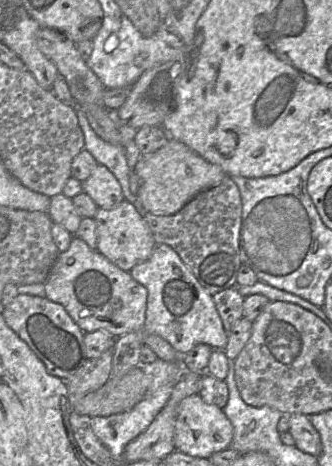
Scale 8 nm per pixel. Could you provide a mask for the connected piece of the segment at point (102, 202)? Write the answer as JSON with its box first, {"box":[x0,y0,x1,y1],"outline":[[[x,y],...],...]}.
{"box":[82,165,125,209],"outline":[[[96,165],[91,175],[82,182],[86,193],[99,208],[112,209],[125,200],[120,183],[103,165]]]}

